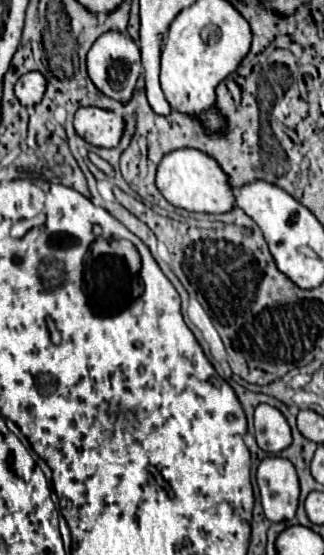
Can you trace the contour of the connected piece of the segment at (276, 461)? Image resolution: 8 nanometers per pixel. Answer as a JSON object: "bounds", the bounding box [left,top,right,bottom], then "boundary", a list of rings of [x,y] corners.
{"bounds":[256,456,300,522],"boundary":[[[278,456],[264,458],[258,466],[256,482],[264,514],[270,522],[284,522],[296,516],[300,482],[290,460]]]}

